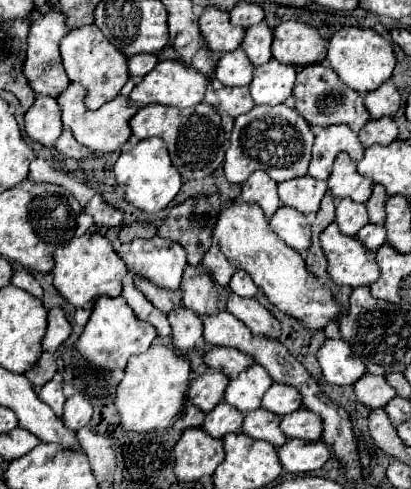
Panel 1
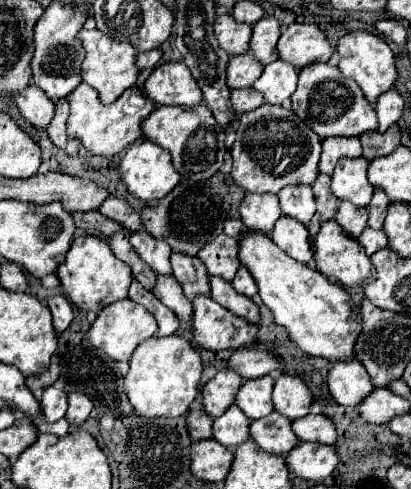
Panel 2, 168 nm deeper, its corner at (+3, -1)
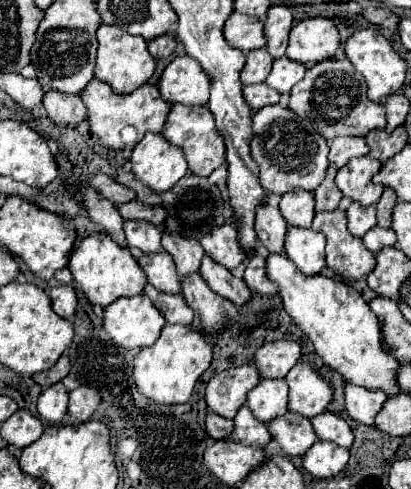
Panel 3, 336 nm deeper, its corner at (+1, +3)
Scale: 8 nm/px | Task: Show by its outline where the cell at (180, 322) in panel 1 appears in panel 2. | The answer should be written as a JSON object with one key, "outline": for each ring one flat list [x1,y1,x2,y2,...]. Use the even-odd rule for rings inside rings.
{"outline":[[157,276,157,284,153,288,153,294,175,312,181,324,189,324,193,320,193,306,191,302,183,296,183,290,179,282,173,276]]}

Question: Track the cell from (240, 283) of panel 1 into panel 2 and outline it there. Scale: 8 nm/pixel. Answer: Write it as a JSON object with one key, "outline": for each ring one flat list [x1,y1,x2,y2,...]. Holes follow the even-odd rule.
{"outline":[[241,266,239,268,239,272,235,274,235,278,233,278,233,288,239,292,239,294,243,294,243,296,249,296,249,298,253,298,255,294,257,294,257,286,255,286,255,280,253,280,253,276,249,274,249,270,245,268,245,266]]}

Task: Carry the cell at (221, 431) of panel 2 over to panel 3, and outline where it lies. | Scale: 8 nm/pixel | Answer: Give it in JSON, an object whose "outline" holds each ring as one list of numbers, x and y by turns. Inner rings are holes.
{"outline":[[241,406,235,416,235,430,231,434,231,440,237,440,239,444,255,444,255,446,267,446,273,436,267,430,267,426,257,420,247,406]]}

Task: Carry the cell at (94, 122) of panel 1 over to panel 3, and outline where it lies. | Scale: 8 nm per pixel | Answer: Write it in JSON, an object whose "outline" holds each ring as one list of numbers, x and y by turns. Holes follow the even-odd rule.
{"outline":[[93,78,91,84,83,90,81,100,89,110,91,132,99,138,103,146,113,150,123,150,127,148,127,144,135,146,135,142,139,142,145,132,161,132,171,110,171,106,161,98,159,88,153,84,143,84,131,94,115,94,109,84]]}

